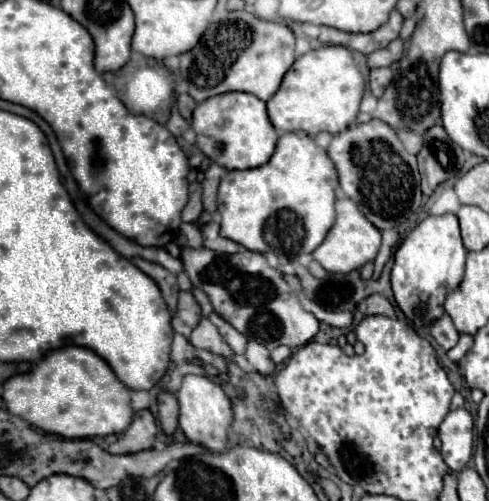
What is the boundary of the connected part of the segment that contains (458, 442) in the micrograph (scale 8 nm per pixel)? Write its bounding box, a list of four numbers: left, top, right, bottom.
[438,410,472,472]

